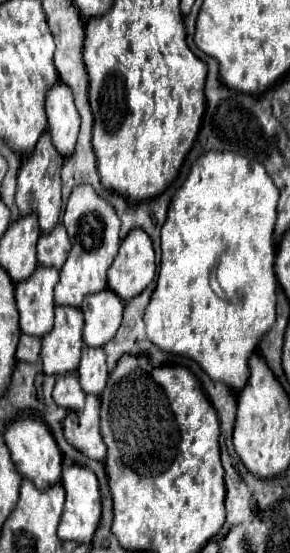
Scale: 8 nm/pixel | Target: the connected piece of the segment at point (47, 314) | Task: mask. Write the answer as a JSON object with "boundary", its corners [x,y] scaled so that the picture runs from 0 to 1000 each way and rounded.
{"boundary":[[[131,481],[131,492],[103,506],[55,514],[76,604],[145,611],[186,593],[186,517],[200,506],[193,485]]]}

